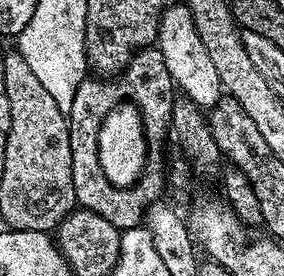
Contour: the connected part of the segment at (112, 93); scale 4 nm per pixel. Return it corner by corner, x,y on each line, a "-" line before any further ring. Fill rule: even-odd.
156,46
142,48
137,52
130,60
130,65
122,69
117,79
87,78
78,83
76,98
72,98
72,110
68,114
68,119
70,121
70,141
72,142
72,186
78,199
77,207
79,209
100,214
105,221
112,222
113,226
121,230
137,228
145,221
146,209
152,204
159,203
163,199
162,191
168,188
168,160
167,157
162,157
162,151
166,148
166,135
168,138
172,132
170,123
172,122
172,106
175,95
174,79
172,74
168,74
168,66
164,66
164,54
160,54
160,50
-
127,98
137,104
139,112
142,113
142,125
146,131
148,151
146,153
146,170
141,178
129,188
121,188
108,180
100,166
98,135
100,134
100,126
104,122
104,118
108,118
110,109
117,108
119,103

